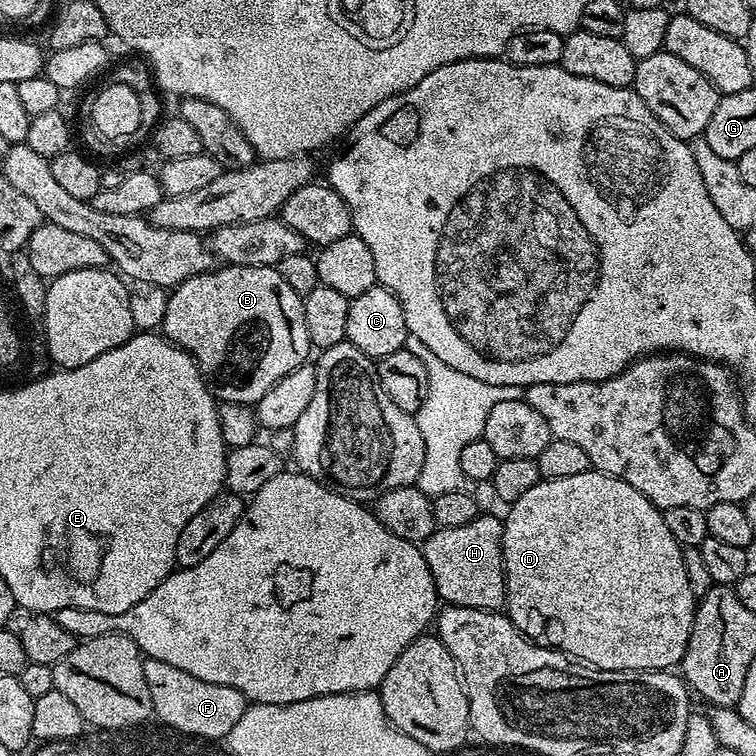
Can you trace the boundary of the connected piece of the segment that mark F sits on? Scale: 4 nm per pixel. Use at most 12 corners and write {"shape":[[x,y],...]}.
{"shape":[[145,657],[153,715],[209,742],[248,705],[233,687]]}

